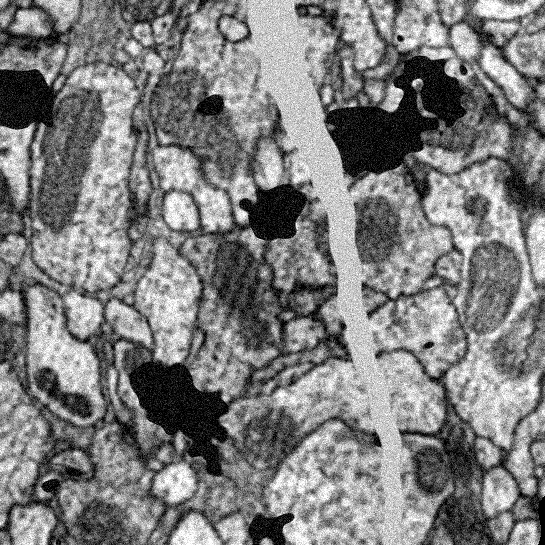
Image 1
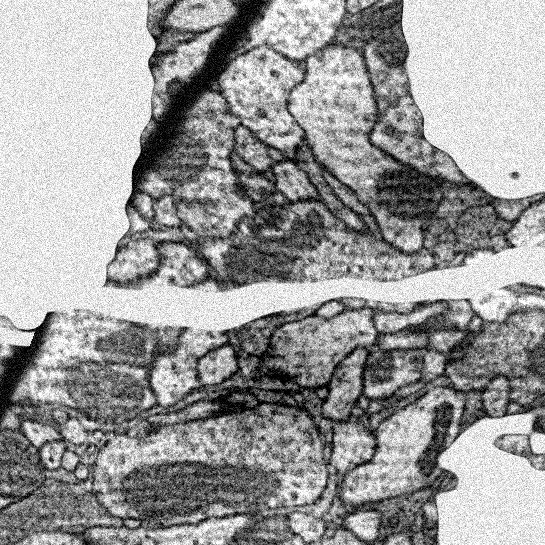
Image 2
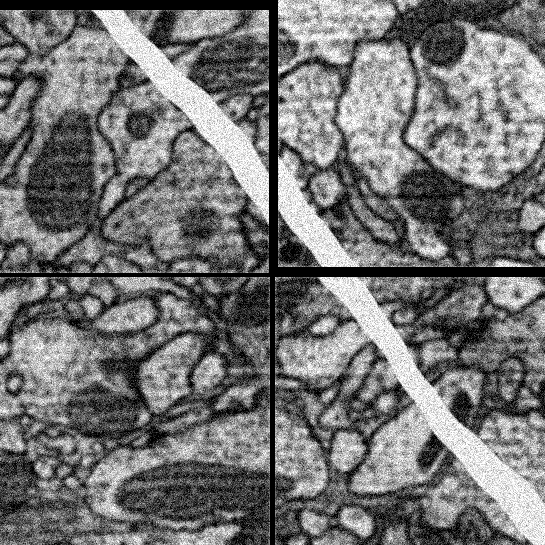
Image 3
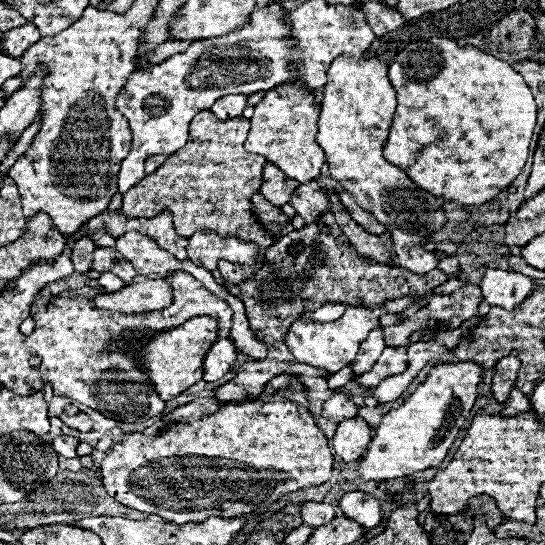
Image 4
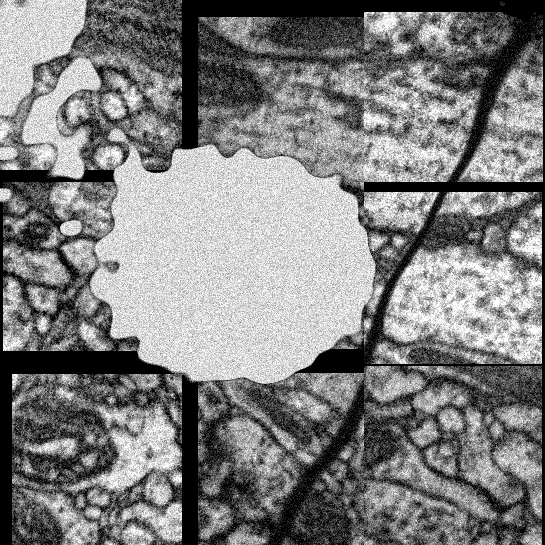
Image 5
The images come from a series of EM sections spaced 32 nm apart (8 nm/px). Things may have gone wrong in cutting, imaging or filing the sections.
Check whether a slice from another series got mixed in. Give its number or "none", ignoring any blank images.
5

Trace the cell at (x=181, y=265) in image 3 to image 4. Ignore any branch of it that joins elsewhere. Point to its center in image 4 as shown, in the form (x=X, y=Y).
(x=206, y=250)

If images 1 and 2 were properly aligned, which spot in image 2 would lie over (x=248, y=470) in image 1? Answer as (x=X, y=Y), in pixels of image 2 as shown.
(x=448, y=205)

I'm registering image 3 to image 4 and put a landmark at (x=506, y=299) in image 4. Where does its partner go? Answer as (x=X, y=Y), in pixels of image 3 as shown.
(x=512, y=300)

